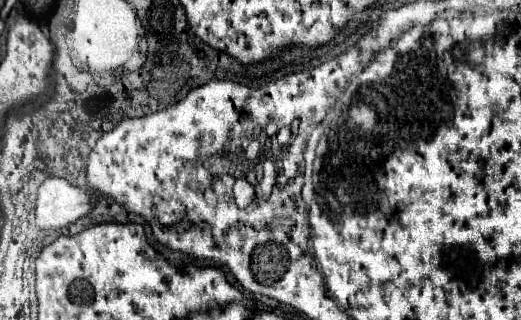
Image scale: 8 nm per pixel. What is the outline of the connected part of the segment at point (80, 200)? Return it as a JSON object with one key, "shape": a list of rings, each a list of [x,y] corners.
{"shape":[[[46,177],[38,187],[36,225],[44,231],[62,229],[92,209],[92,195],[60,177]]]}

